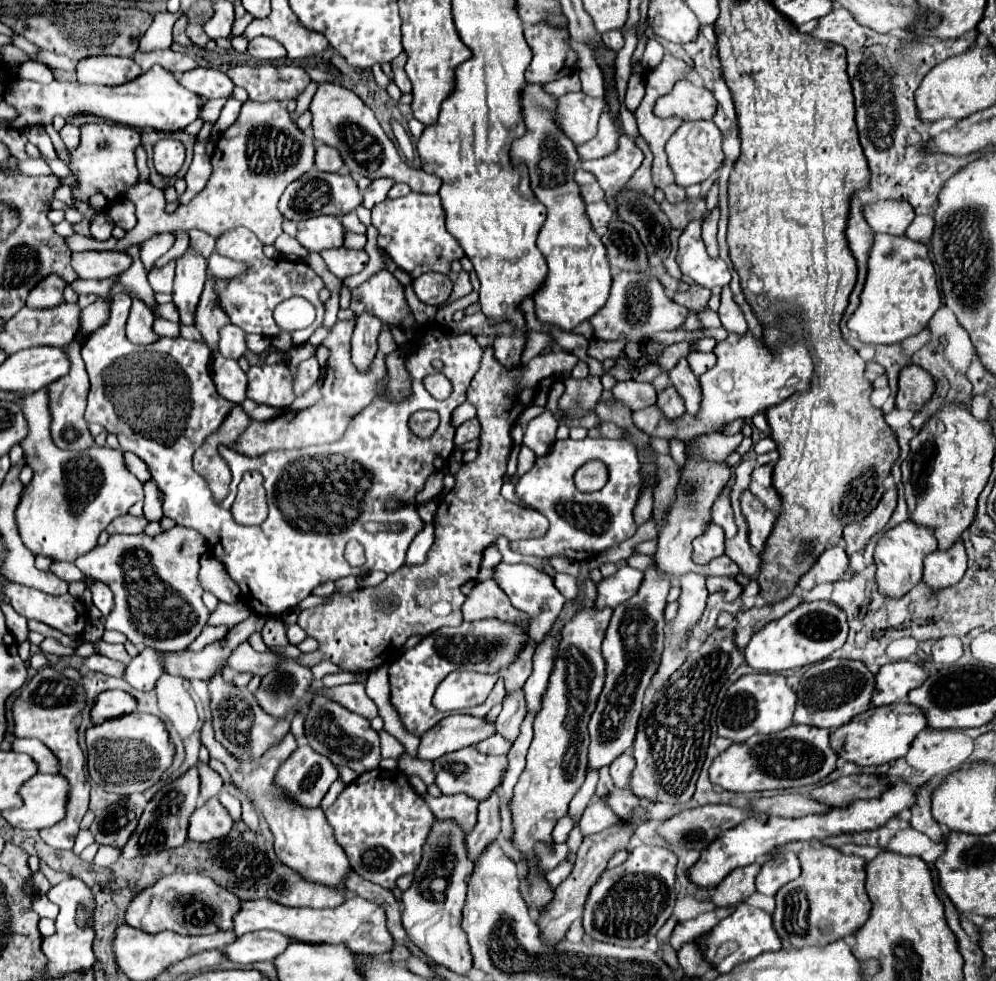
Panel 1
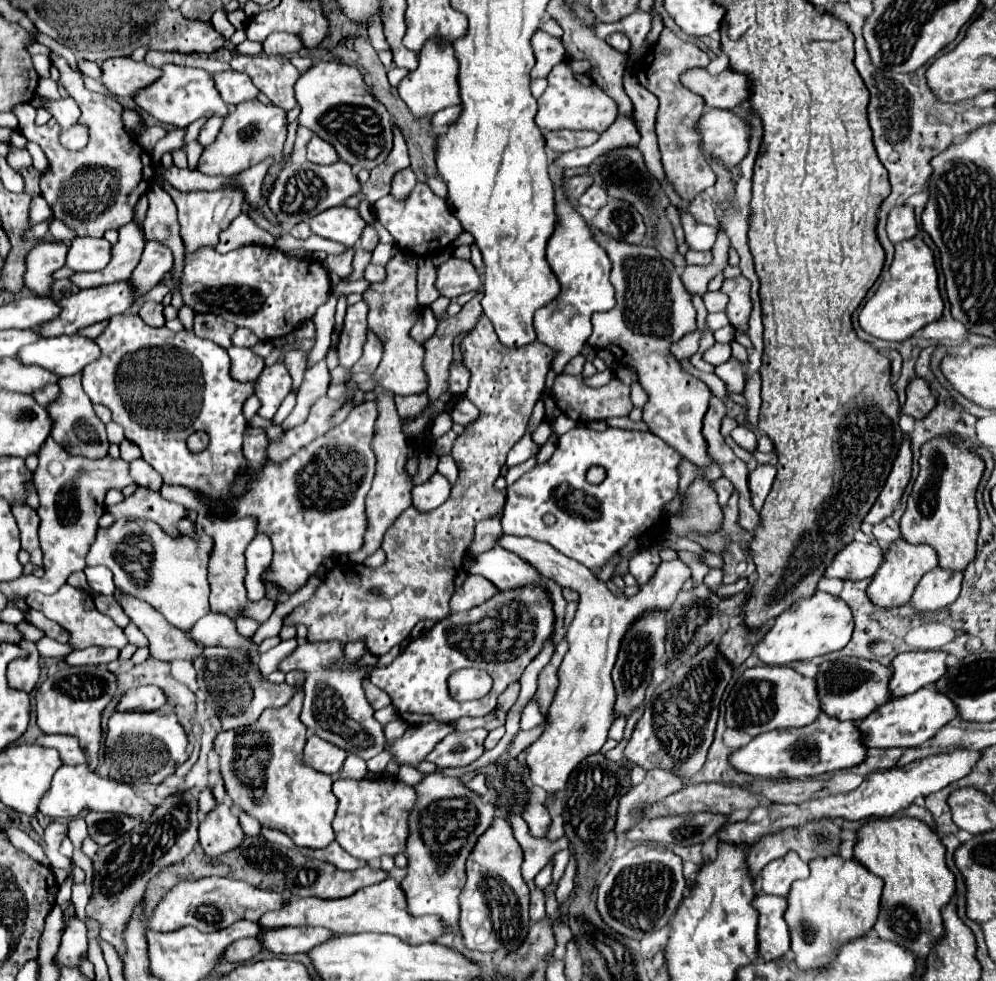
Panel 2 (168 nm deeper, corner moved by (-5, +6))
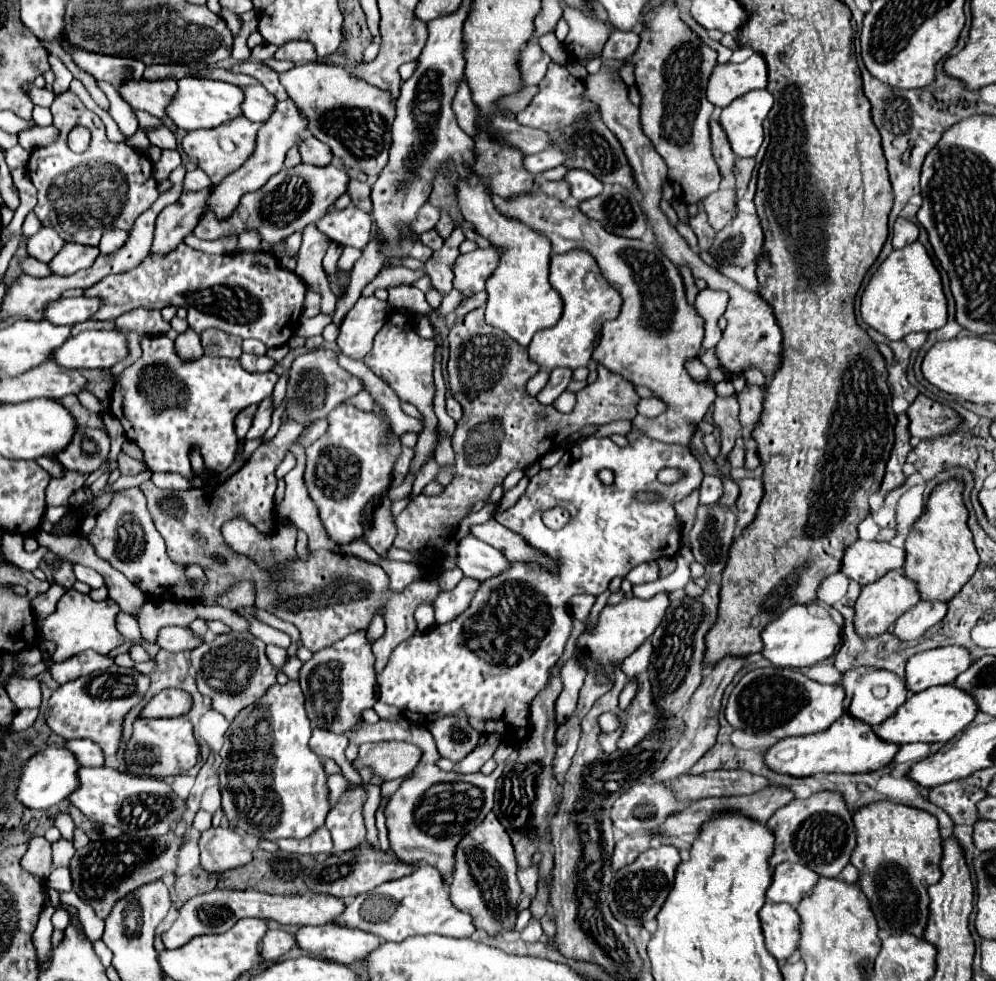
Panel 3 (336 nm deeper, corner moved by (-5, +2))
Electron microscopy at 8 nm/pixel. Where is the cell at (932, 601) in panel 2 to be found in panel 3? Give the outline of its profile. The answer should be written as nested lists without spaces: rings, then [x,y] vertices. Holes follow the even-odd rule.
[[[918,601],[914,607],[910,607],[894,627],[894,635],[910,641],[922,637],[930,627],[940,623],[948,611],[948,605],[944,601]]]

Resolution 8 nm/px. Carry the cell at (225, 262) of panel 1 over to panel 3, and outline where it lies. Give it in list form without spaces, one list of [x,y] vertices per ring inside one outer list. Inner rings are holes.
[[[188,235],[184,243],[194,247],[194,249],[200,249],[204,253],[232,253],[232,251],[236,251],[238,237],[236,235],[226,235],[226,237],[214,239],[214,241],[206,241],[206,239],[200,239],[196,235]]]

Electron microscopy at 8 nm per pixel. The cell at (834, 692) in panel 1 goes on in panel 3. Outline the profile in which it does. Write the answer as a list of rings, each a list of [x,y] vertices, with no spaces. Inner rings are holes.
[[[856,667],[850,671],[842,673],[842,679],[838,683],[844,691],[844,711],[848,715],[852,715],[854,719],[868,723],[872,727],[880,725],[884,719],[888,719],[890,715],[896,713],[896,709],[906,701],[906,687],[904,687],[904,679],[900,679],[896,673],[892,671],[884,671],[884,669],[876,669],[876,667]],[[874,685],[886,685],[888,687],[888,695],[884,699],[876,699],[872,695],[872,687]]]

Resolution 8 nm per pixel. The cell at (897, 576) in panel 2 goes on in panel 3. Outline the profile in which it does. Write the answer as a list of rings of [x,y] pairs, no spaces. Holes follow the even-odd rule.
[[[890,571],[886,573],[882,579],[866,585],[856,601],[856,631],[858,635],[866,635],[866,637],[874,637],[884,633],[906,609],[910,609],[914,603],[918,603],[918,583],[914,583],[912,579],[908,579],[902,571]]]

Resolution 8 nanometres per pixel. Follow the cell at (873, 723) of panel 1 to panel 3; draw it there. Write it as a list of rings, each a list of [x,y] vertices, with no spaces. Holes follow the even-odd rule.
[[[940,685],[924,689],[922,693],[914,693],[906,699],[904,705],[898,707],[898,711],[882,721],[874,733],[886,741],[886,743],[948,743],[954,739],[978,713],[978,707],[970,695],[964,695],[964,691],[958,691],[954,685]]]

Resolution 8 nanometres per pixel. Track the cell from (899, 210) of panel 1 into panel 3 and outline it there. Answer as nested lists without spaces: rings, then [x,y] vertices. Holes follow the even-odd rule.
[[[898,217],[894,223],[894,237],[892,237],[892,245],[894,249],[902,249],[910,243],[914,243],[918,239],[918,227],[914,223],[910,223],[904,217]]]

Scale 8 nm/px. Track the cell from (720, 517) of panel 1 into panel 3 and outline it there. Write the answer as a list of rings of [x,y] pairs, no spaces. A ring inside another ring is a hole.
[[[706,475],[704,481],[702,481],[702,485],[700,485],[700,505],[712,505],[722,495],[724,495],[722,481],[718,477],[708,477]]]

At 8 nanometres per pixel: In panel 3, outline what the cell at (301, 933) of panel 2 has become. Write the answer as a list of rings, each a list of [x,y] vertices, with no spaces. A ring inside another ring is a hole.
[[[334,923],[300,927],[296,931],[296,945],[316,957],[324,957],[336,963],[354,963],[366,957],[380,939],[358,929],[344,929]]]

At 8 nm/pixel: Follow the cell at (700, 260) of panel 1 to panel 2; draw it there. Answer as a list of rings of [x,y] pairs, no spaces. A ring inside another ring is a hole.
[[[678,209],[678,211],[680,211],[680,221],[682,221],[682,227],[686,233],[686,243],[690,245],[690,249],[696,249],[696,251],[712,249],[718,229],[710,227],[710,225],[696,223],[694,217],[686,209]]]

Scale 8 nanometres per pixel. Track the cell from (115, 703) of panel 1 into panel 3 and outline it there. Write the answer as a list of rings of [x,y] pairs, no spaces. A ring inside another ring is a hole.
[[[178,689],[160,691],[142,707],[140,717],[146,717],[146,719],[180,717],[188,713],[190,705],[192,705],[192,699],[190,695],[186,695],[186,691],[178,691]]]

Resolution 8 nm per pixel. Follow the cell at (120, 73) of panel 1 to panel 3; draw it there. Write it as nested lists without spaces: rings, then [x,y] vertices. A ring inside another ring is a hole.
[[[130,79],[128,83],[122,83],[118,87],[120,97],[132,107],[140,111],[148,111],[150,115],[162,119],[166,113],[166,103],[174,97],[176,81],[174,79],[162,79],[162,81],[146,81],[146,79]]]

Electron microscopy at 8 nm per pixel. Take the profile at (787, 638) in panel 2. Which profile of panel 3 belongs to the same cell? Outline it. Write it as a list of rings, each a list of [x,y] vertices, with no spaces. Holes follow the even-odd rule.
[[[816,599],[804,605],[792,605],[762,631],[762,641],[764,641],[762,655],[776,667],[802,669],[834,655],[842,645],[842,635],[844,635],[844,619],[840,611]]]

